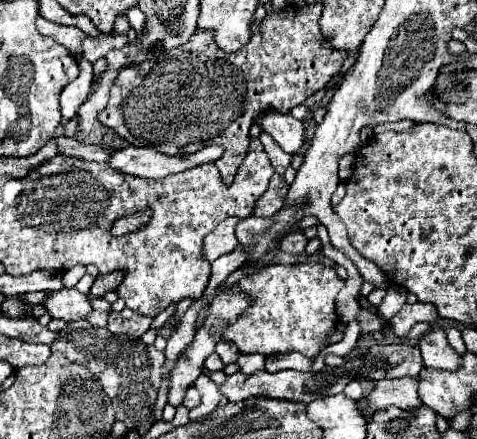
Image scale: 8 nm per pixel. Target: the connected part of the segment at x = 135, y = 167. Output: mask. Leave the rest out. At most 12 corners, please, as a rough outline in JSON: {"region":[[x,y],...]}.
{"region":[[124,147],[110,153],[116,171],[162,179],[212,163],[222,147],[190,157],[168,157],[152,147]]}

